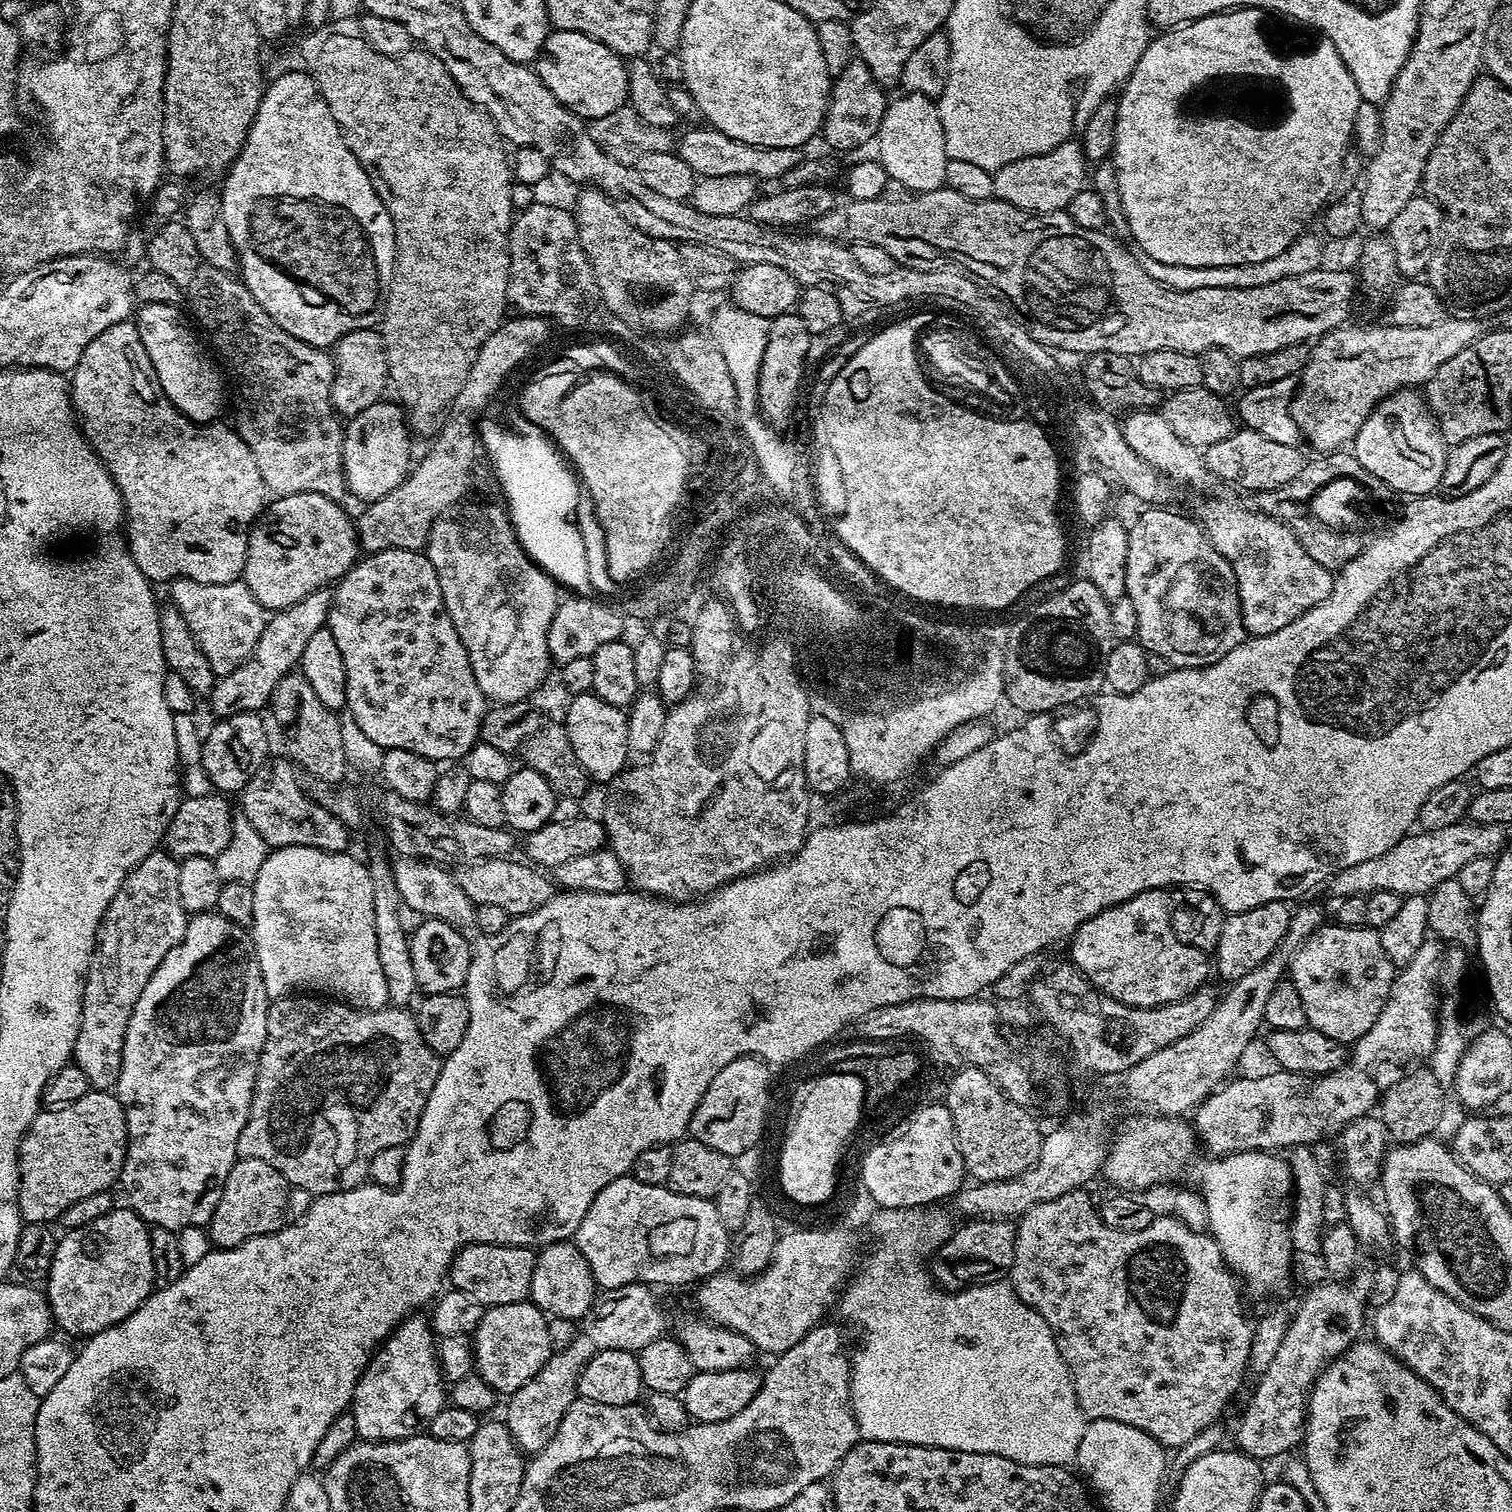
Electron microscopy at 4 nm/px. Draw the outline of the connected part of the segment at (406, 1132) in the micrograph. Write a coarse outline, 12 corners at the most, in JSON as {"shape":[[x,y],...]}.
{"shape":[[268,1006],[237,1157],[312,1198],[418,1130],[404,1006]]}

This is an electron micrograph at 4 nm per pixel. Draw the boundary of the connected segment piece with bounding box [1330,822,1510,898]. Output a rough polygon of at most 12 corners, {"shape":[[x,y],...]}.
{"shape":[[1502,824],[1413,831],[1331,877],[1333,897],[1431,894],[1473,858],[1499,856]]}

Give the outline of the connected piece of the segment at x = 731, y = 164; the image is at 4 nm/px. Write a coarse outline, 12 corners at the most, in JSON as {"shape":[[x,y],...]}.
{"shape":[[703,126],[676,153],[697,177],[780,180],[804,158],[792,147],[756,147]]}

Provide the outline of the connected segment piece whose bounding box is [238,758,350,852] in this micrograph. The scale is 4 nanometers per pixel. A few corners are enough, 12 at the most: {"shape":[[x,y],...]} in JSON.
{"shape":[[268,759],[238,800],[275,850],[349,851],[350,830]]}

